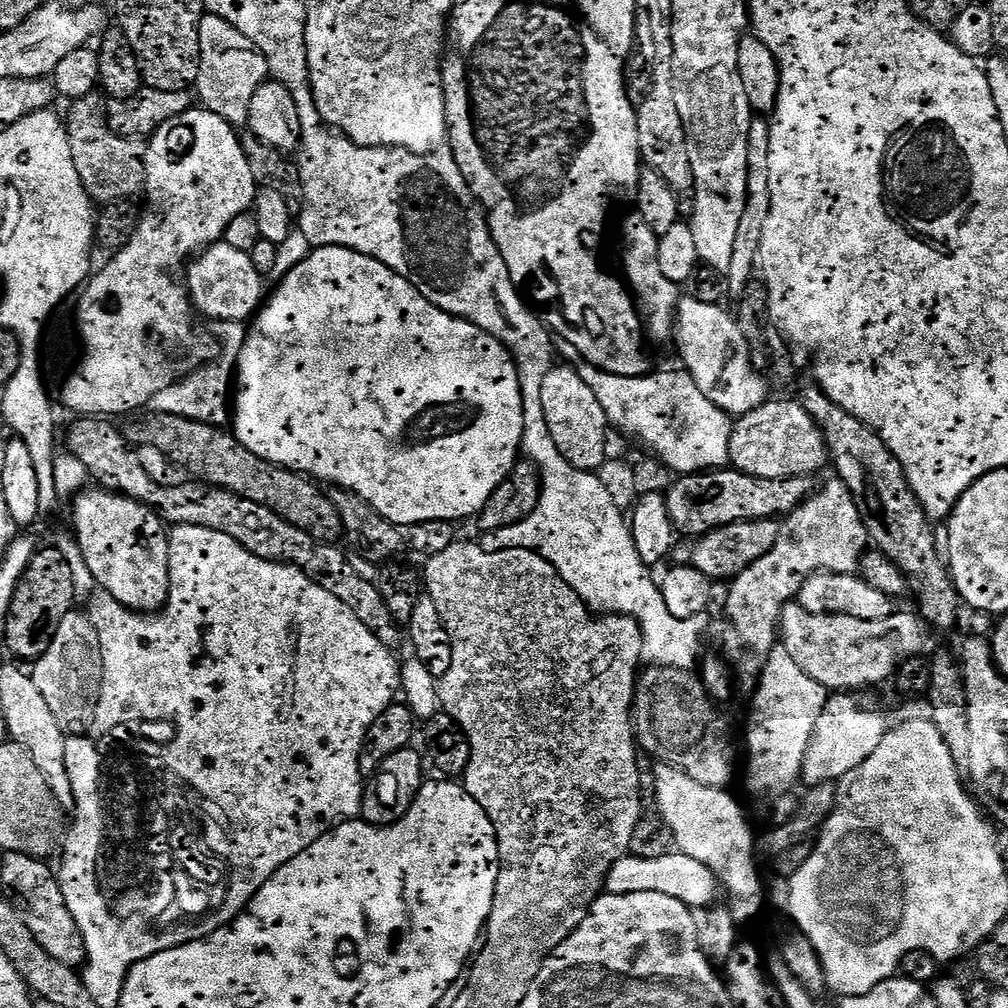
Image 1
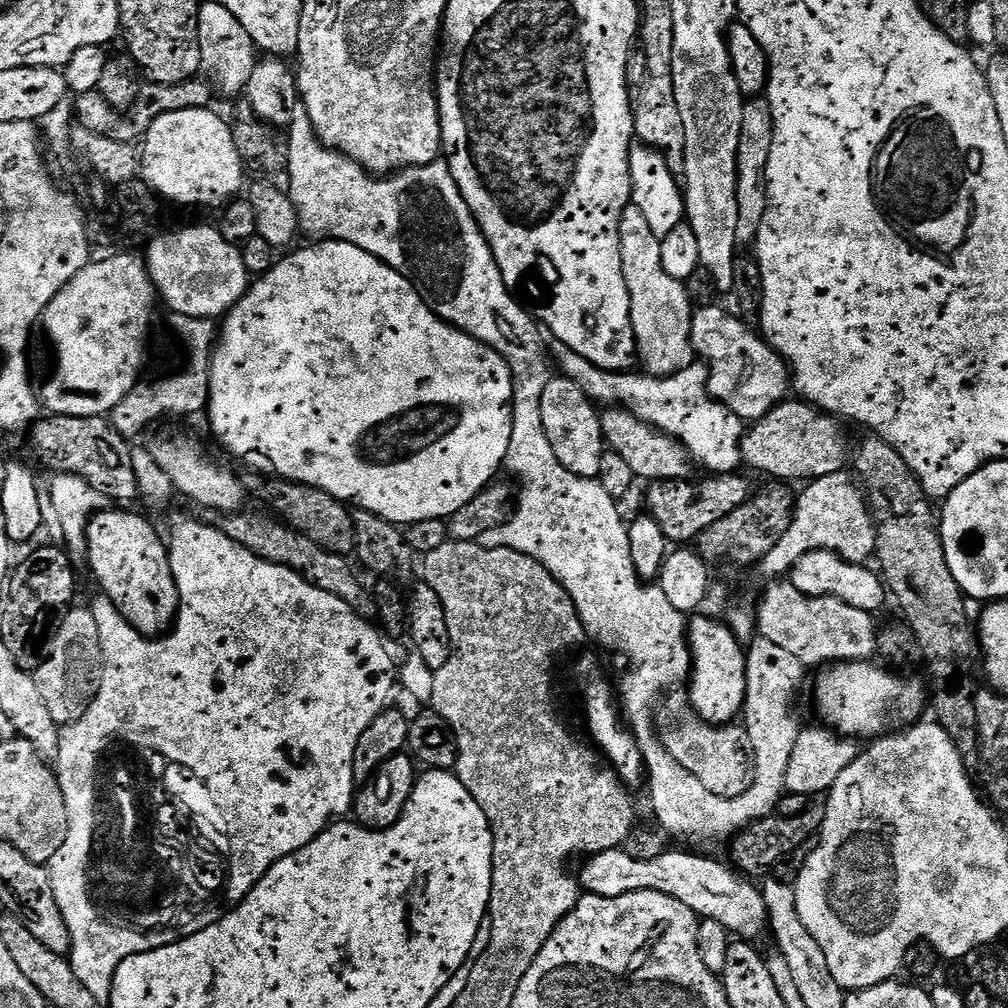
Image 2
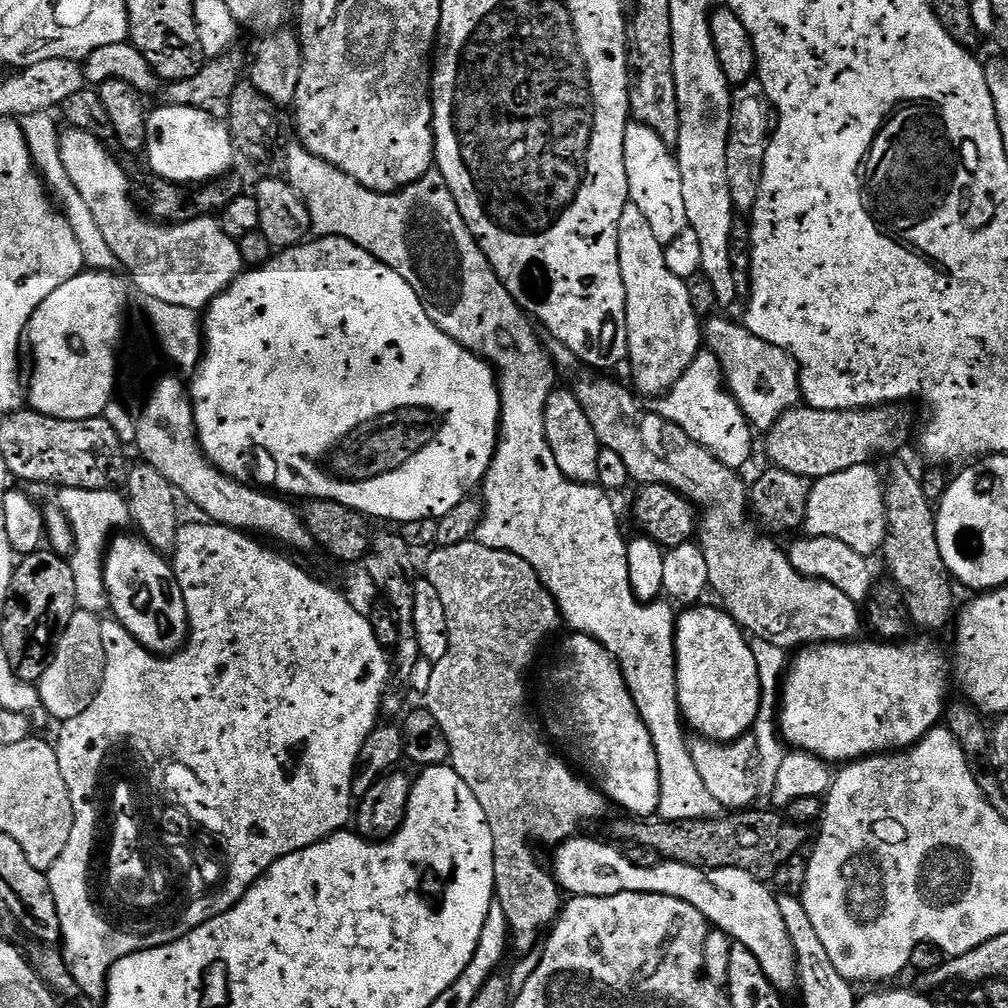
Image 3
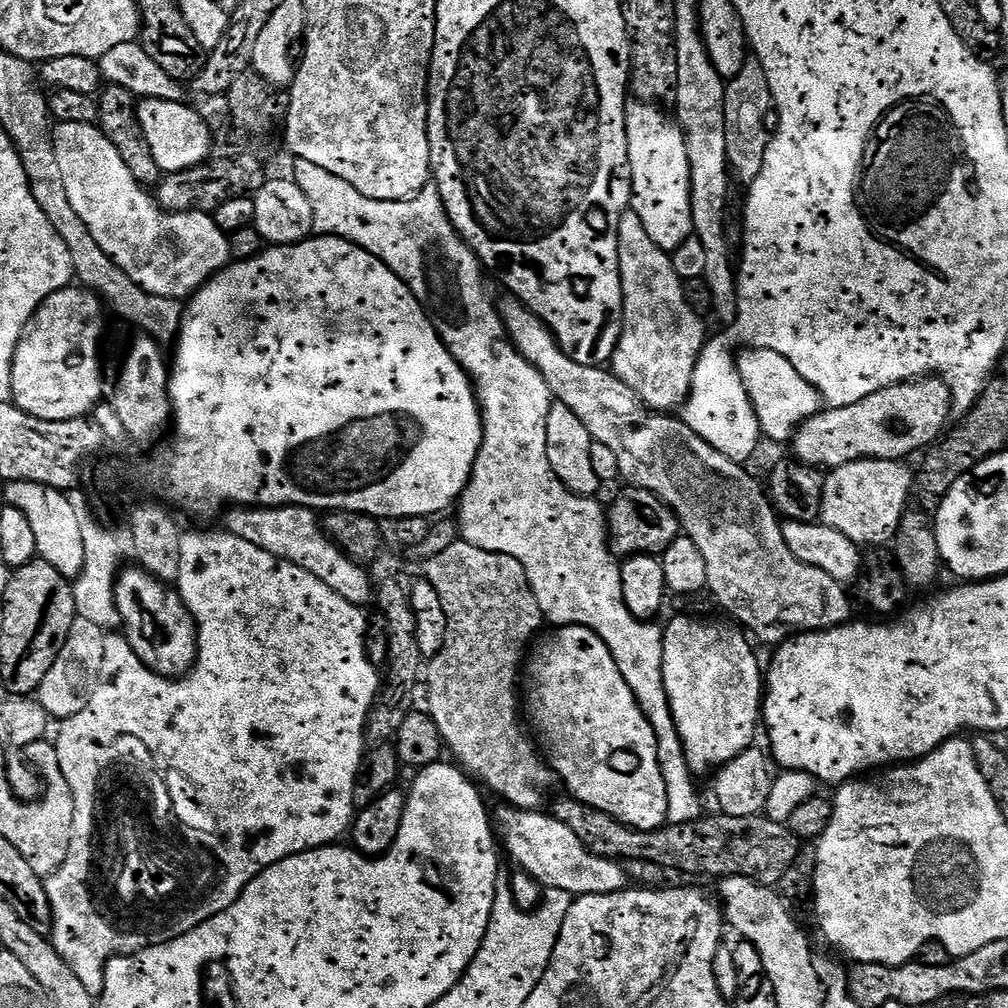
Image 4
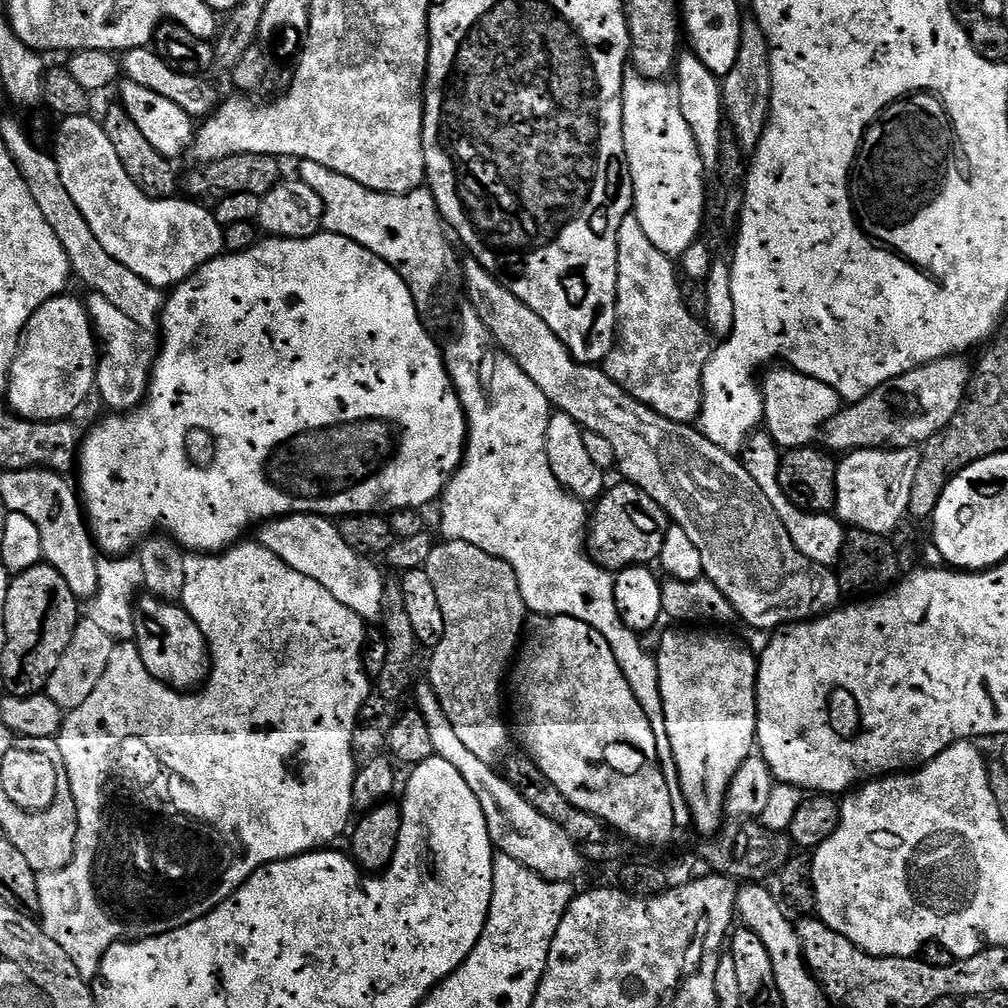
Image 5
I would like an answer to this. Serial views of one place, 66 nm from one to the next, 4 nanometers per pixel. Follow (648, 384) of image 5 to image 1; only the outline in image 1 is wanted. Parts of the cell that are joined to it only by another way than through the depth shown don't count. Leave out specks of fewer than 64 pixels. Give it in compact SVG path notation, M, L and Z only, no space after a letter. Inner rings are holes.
M632 210L620 228L620 240L624 243L624 272L622 271L622 276L634 297L643 331L649 341L651 341L650 339L664 340L667 336L669 339L676 326L678 284L666 278L665 274L662 274L661 267L658 266L660 237L654 230L650 230L650 222L646 222L646 218L642 218L639 211Z

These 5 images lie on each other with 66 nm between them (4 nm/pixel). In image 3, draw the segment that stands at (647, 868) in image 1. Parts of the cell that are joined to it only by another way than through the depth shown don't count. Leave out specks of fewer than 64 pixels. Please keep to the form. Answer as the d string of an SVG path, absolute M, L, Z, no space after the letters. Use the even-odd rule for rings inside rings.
M575 834L565 840L555 849L556 857L550 863L550 871L556 878L556 883L569 897L573 896L613 896L627 892L641 892L642 894L662 894L670 898L678 898L682 902L690 902L694 910L698 910L708 919L709 925L715 931L724 932L737 944L746 946L754 958L758 958L758 966L766 974L766 978L774 985L777 992L787 994L798 984L796 974L796 951L792 945L790 934L786 930L786 922L782 922L782 910L778 910L778 899L773 889L767 883L746 870L733 868L695 868L679 864L673 860L659 862L648 869L634 866L625 853L619 848L611 848L600 840L590 840L584 834Z

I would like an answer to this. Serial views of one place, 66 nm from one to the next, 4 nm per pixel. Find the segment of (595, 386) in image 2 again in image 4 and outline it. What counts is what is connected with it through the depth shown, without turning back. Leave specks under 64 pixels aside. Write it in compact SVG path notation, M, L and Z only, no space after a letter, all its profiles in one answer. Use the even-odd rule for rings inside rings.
M716 336L713 340L711 337L705 343L696 359L688 399L682 405L682 419L698 438L710 442L718 454L726 454L726 458L735 464L747 465L756 447L762 444L762 433L758 414L754 414L754 406L736 369L736 357L737 353L728 349L728 340L724 336Z

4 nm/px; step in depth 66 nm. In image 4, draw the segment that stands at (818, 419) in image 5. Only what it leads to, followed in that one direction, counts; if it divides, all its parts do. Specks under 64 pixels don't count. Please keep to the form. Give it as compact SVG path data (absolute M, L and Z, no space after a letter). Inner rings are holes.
M748 348L737 355L736 369L742 378L742 386L746 388L746 394L754 406L754 414L758 414L760 431L765 441L773 440L776 444L787 445L791 441L793 431L799 428L801 422L809 420L815 412L821 411L822 401L819 390L810 382L806 382L806 378L802 378L798 370L794 370L794 366L782 352L765 348Z

